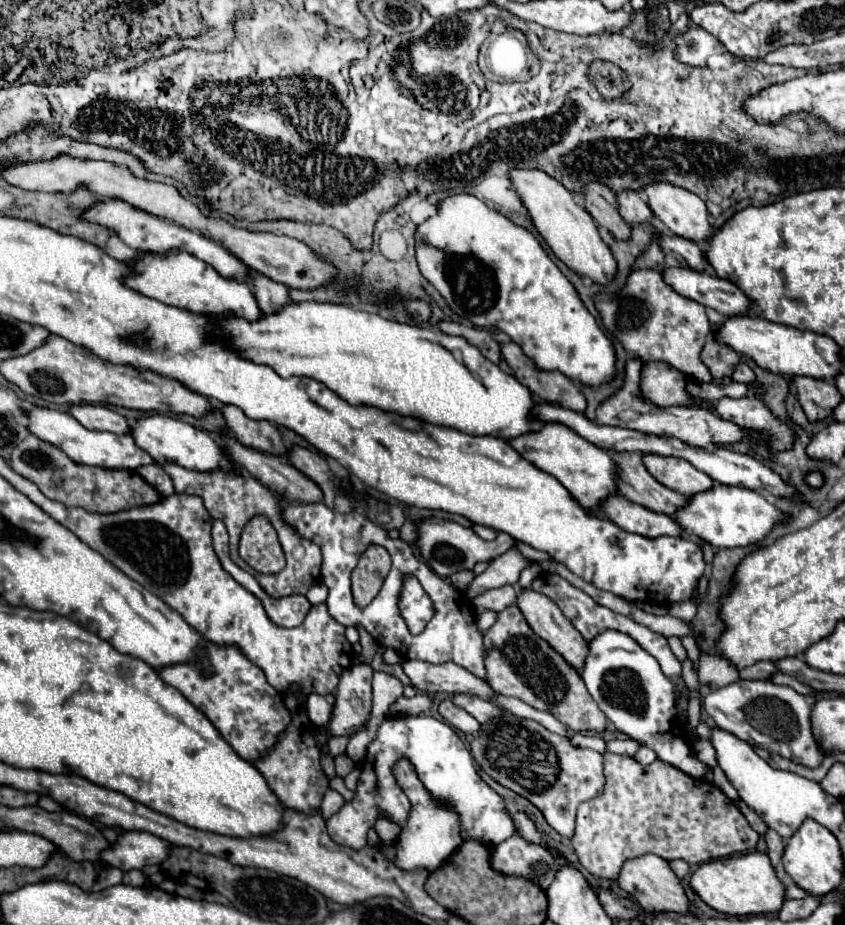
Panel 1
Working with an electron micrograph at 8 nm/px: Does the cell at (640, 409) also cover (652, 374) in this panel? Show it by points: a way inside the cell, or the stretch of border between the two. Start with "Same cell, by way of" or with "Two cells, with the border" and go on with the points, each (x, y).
Two cells, with the border (642, 364), (640, 386), (643, 397), (646, 400), (659, 407), (694, 406), (697, 404)

